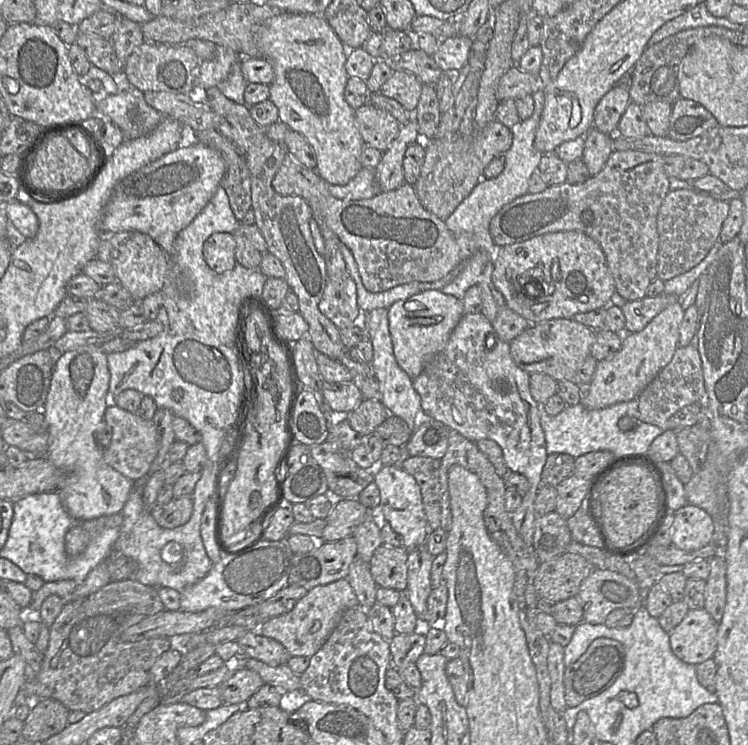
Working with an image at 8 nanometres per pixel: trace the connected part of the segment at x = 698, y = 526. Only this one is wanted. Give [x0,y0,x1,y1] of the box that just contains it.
[670,503,714,551]

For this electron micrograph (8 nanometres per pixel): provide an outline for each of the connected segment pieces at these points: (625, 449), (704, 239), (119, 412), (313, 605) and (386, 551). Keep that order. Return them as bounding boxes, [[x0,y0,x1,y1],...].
[[540,398,663,458],[657,189,730,282],[102,404,159,481],[258,578,358,657],[369,546,408,593]]

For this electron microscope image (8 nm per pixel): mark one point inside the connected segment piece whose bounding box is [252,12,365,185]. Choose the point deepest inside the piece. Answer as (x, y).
(308, 57)

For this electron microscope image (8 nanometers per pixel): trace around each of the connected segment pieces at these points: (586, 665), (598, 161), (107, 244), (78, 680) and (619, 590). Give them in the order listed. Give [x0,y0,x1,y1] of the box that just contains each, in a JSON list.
[[564,637,624,707],[581,127,613,176],[96,231,169,301],[23,579,171,714],[575,568,642,624]]

